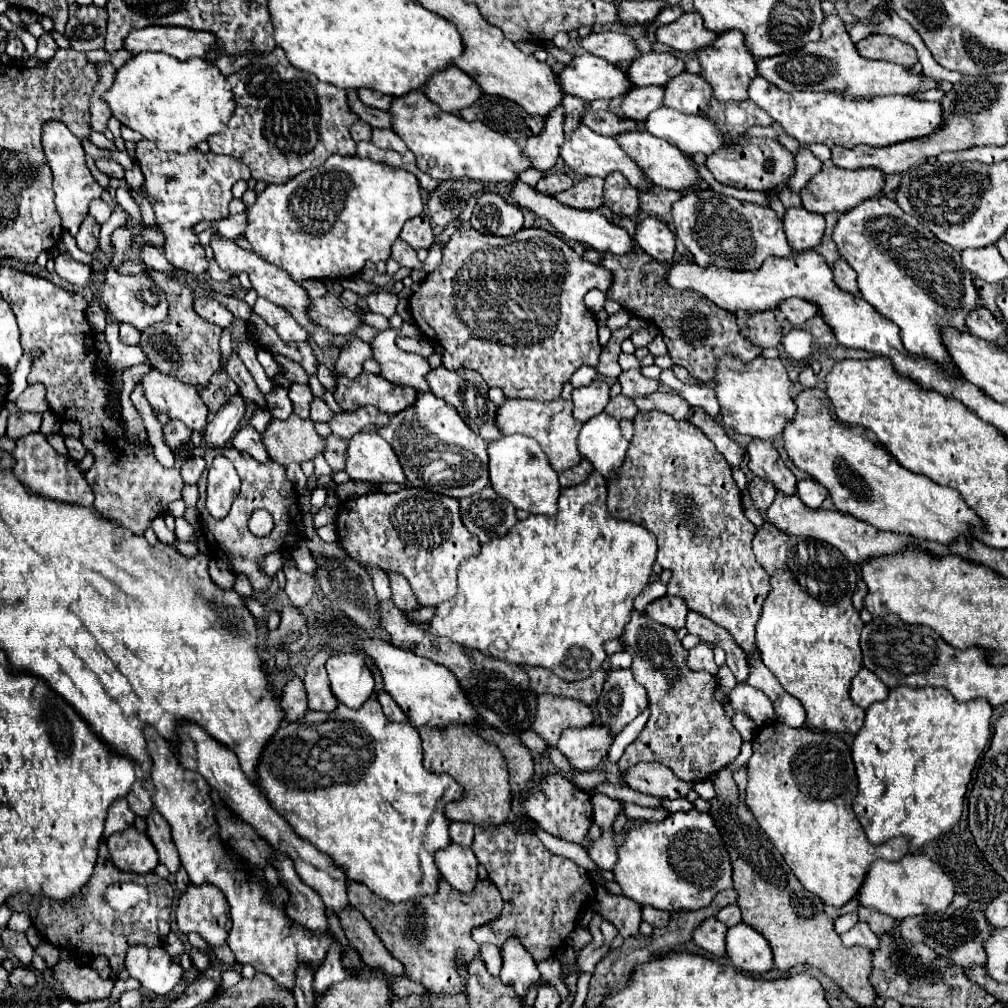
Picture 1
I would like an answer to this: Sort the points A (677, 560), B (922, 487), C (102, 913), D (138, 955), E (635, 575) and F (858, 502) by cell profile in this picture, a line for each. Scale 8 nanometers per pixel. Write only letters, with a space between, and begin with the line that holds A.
A
B F
C
D
E

